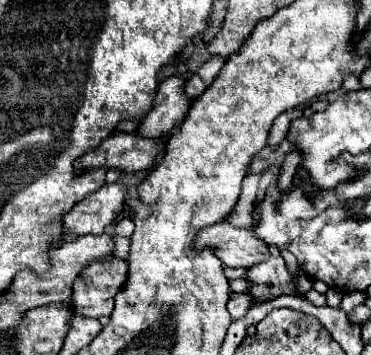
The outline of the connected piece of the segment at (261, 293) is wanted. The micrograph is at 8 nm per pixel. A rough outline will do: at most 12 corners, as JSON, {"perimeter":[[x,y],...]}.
{"perimeter":[[283,257],[251,267],[255,301],[295,295],[293,277]]}

